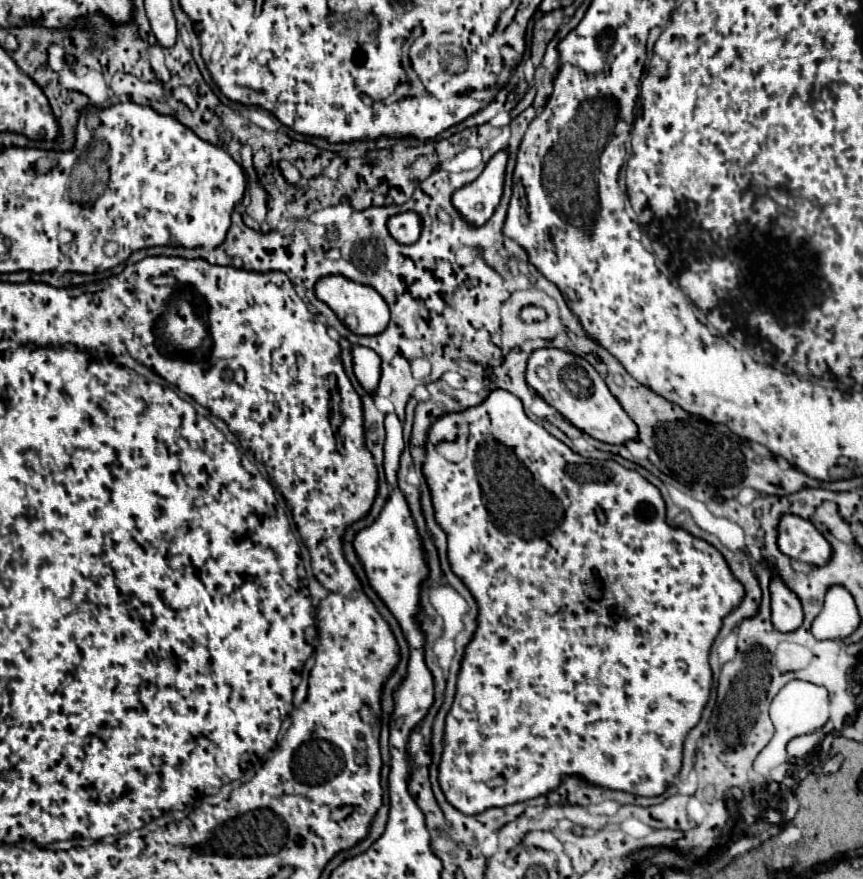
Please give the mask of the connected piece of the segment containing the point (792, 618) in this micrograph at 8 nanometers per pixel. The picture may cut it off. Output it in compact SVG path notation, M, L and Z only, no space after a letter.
M777 574L771 576L769 582L771 592L771 622L779 632L793 632L803 622L803 610L797 594L777 578Z

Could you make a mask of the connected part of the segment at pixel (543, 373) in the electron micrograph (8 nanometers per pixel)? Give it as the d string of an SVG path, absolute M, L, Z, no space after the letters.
M557 348L535 350L527 362L527 384L573 426L607 444L625 444L637 438L637 426L627 416L623 406L605 386L595 368L581 356Z

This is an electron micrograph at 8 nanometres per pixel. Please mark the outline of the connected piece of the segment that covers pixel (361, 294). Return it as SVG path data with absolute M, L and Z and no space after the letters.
M325 276L321 278L317 284L315 284L315 294L319 300L323 300L341 320L345 320L347 316L357 316L359 320L359 326L357 326L357 334L367 334L367 336L373 336L373 334L379 334L387 328L387 322L389 322L389 308L387 308L387 302L371 288L371 286L363 286L363 284L357 284L345 276Z

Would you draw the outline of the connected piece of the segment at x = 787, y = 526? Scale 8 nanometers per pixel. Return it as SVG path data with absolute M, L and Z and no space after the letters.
M795 514L781 516L777 524L777 546L789 558L807 564L825 564L831 556L829 542L809 520Z

